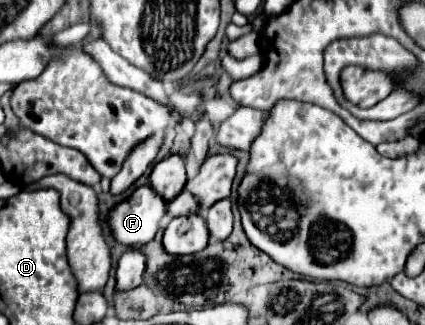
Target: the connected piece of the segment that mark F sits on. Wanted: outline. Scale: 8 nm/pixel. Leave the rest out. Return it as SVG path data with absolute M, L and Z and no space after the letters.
M137 187L125 201L111 207L107 225L117 243L139 249L157 233L159 219L165 215L165 201L149 187Z

